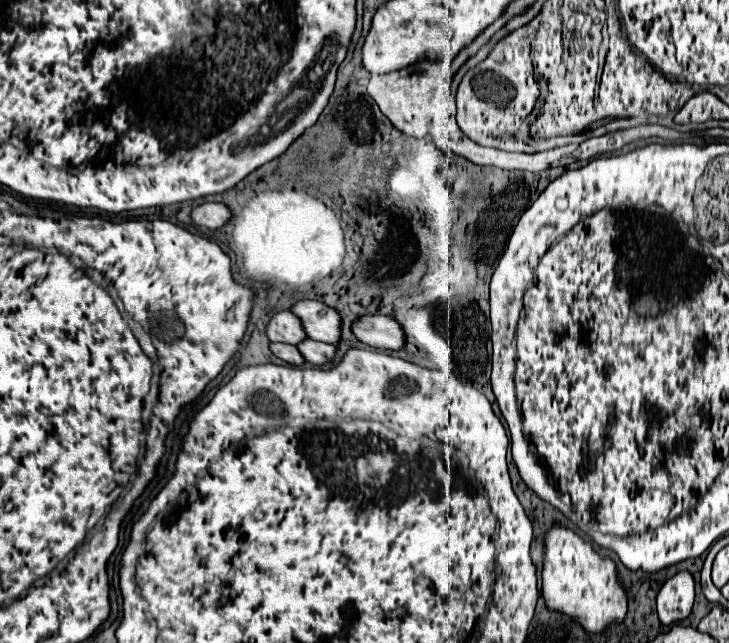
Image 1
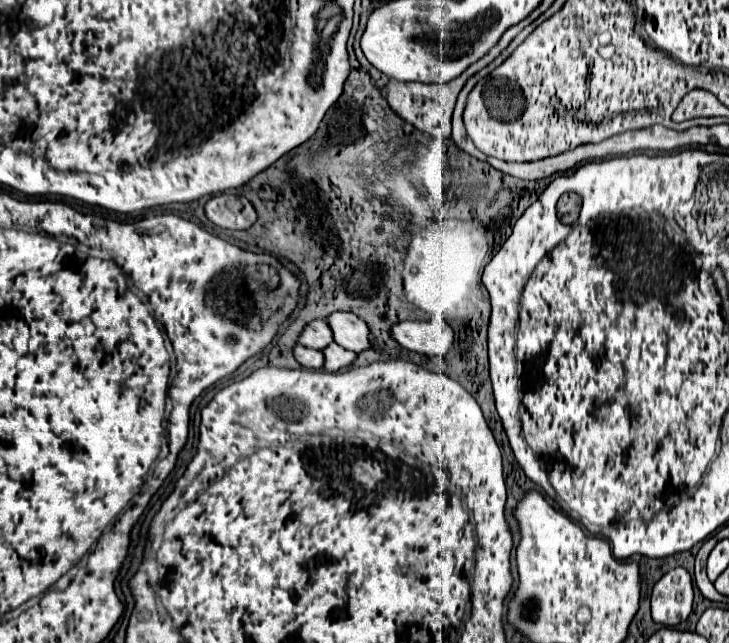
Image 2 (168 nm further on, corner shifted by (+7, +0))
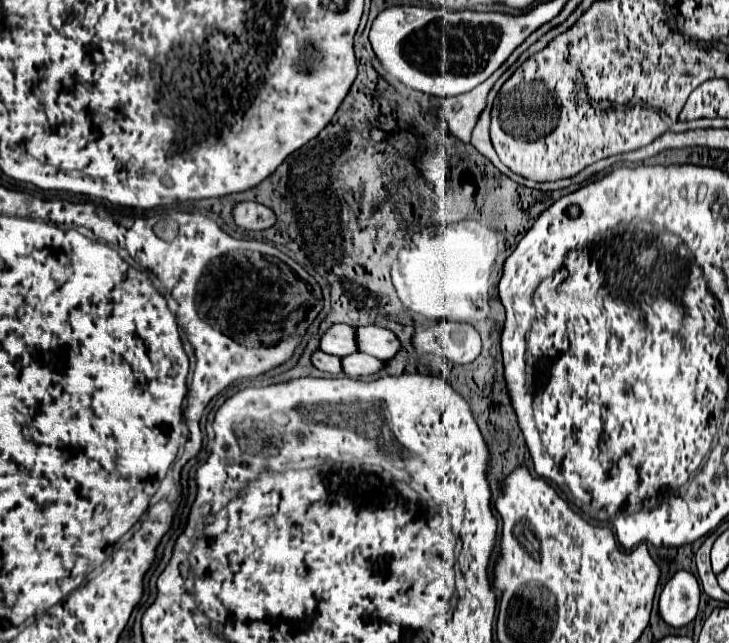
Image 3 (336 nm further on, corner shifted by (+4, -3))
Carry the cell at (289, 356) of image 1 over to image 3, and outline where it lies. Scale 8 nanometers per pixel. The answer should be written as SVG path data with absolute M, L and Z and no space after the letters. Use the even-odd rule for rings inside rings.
M314 351L312 353L312 365L320 371L326 371L326 373L332 373L332 375L338 375L342 373L342 365L340 365L340 359L334 357L334 355L328 355L324 351Z

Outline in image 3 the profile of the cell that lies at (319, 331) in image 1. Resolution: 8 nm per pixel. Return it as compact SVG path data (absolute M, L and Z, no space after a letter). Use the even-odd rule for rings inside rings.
M362 325L356 327L356 345L360 353L368 353L376 359L388 361L400 349L398 337L390 329L382 329L376 325Z

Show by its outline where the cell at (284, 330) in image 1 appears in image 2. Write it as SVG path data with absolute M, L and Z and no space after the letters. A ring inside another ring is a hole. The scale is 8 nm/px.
M315 320L311 322L303 334L299 336L299 344L307 346L307 348L327 348L333 342L333 330L329 328L329 324L325 320Z

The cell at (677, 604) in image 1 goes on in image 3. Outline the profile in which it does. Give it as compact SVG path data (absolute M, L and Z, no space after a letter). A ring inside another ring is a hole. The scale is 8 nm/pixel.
M678 571L662 589L658 611L660 617L672 627L688 625L700 603L700 585L690 571Z

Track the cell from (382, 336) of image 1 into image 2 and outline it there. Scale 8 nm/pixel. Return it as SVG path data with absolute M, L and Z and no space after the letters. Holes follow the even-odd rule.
M441 320L437 324L433 322L401 322L401 324L395 324L393 326L393 332L391 336L407 350L411 352L417 352L417 354L427 354L427 356L439 356L439 358L445 358L447 352L451 350L453 346L453 340L455 340L455 332L453 328Z

